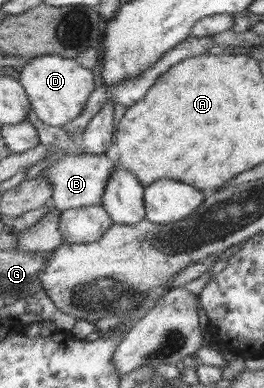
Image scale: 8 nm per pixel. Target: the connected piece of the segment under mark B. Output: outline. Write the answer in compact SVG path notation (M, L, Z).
M86 151L77 156L66 153L63 158L42 171L38 177L52 182L54 186L52 203L58 207L58 210L72 210L92 205L103 206L108 181L112 179L112 173L118 166L116 155L94 155Z

